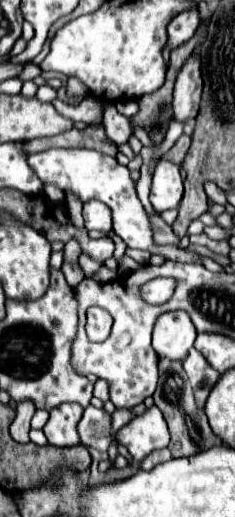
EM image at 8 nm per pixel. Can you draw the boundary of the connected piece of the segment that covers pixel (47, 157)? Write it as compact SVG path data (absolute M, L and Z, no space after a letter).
M47 149L43 153L29 155L27 163L45 185L55 185L61 191L71 191L81 203L87 203L93 199L105 203L113 213L113 229L127 243L127 247L147 249L149 253L159 253L171 261L199 263L197 253L191 249L179 249L179 247L171 247L171 245L155 245L153 243L149 219L147 219L145 207L141 205L141 201L137 197L135 181L131 179L129 169L119 165L115 157L109 157L109 155L93 151L93 149Z

